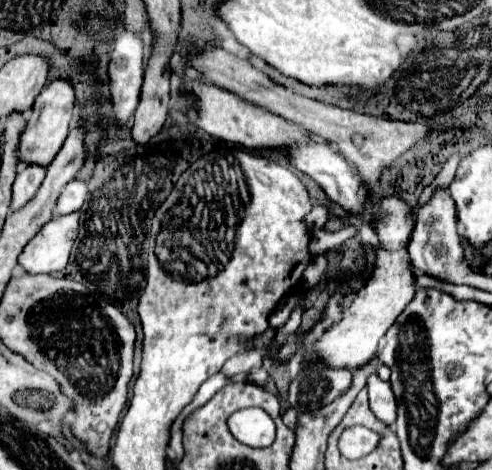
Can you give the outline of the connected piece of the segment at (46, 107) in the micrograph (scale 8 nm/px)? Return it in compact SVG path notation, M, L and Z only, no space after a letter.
M57 79L57 81L51 81L41 93L39 97L35 99L35 105L33 105L33 113L31 113L31 119L27 121L27 127L21 135L21 143L19 143L19 157L27 163L39 163L39 165L49 165L53 161L53 157L57 155L57 151L61 149L67 133L69 133L69 127L71 127L71 121L73 121L73 115L75 115L75 89L69 81L63 81L63 79Z

